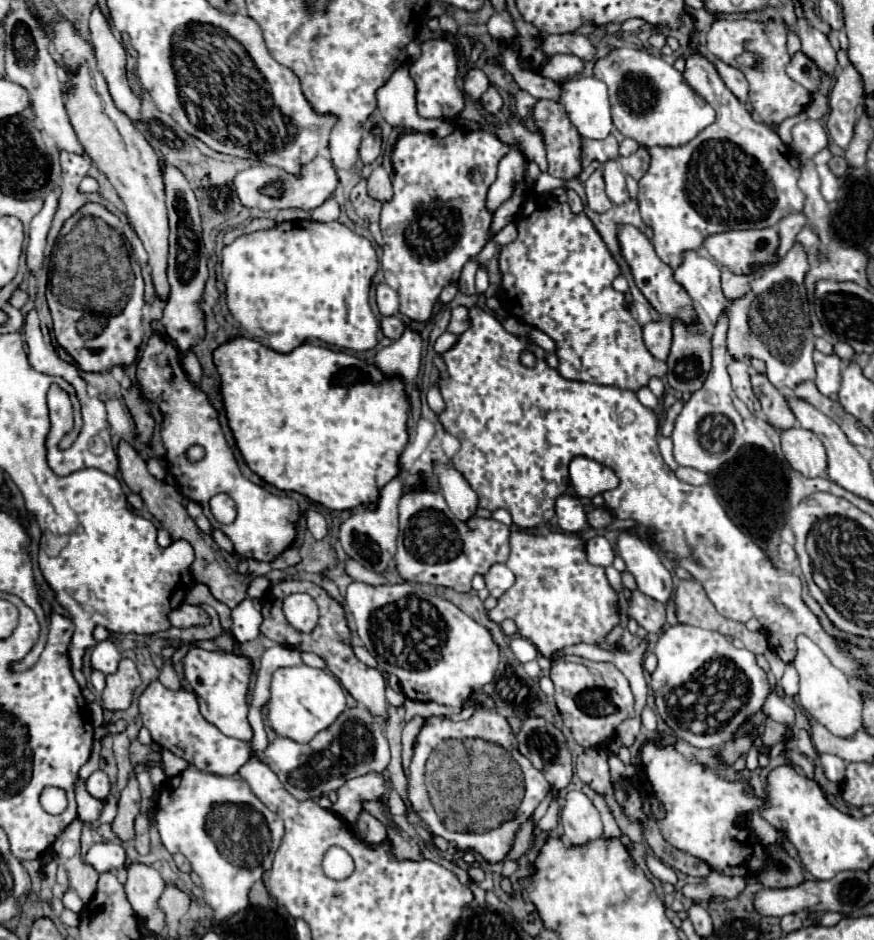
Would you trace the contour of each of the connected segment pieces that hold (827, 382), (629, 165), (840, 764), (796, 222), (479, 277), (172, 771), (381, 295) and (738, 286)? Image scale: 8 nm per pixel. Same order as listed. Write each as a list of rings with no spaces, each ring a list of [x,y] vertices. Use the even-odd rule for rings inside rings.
[[[815,351],[815,385],[823,395],[833,395],[841,387],[841,359],[837,355],[823,355]]]
[[[639,147],[635,153],[631,153],[629,157],[617,157],[617,161],[619,161],[619,165],[621,165],[621,171],[625,173],[625,175],[631,175],[635,181],[639,181],[643,175],[645,175],[645,171],[649,169],[649,153],[647,153],[647,149],[645,147]]]
[[[819,755],[819,759],[821,759],[823,771],[825,771],[825,777],[829,781],[841,783],[845,779],[845,761],[841,761],[835,755]]]
[[[793,213],[789,217],[783,217],[777,225],[777,231],[779,231],[779,237],[781,237],[781,245],[779,245],[779,255],[783,257],[795,243],[795,237],[797,233],[807,225],[807,217],[805,213]]]
[[[484,266],[479,267],[475,275],[476,294],[483,294],[489,287],[488,272]]]
[[[167,749],[161,751],[161,757],[163,757],[163,771],[165,771],[167,777],[173,777],[173,775],[177,775],[177,773],[181,773],[181,771],[185,771],[189,767],[189,763],[185,759],[173,755]]]
[[[379,283],[375,293],[377,293],[377,307],[379,307],[381,315],[397,315],[399,313],[399,297],[387,283]]]
[[[721,269],[721,283],[723,283],[723,293],[733,301],[749,291],[749,283],[757,275],[735,275],[727,269]]]

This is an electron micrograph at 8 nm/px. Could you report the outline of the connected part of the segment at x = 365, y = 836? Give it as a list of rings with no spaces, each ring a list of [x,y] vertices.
[[[363,810],[356,822],[361,838],[367,843],[381,843],[385,837],[387,837],[387,831],[385,831],[385,825],[381,821],[377,821],[371,813]]]

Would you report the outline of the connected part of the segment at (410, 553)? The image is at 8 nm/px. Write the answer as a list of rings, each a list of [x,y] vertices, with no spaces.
[[[415,487],[399,501],[399,539],[395,565],[403,579],[443,585],[455,591],[471,591],[475,573],[485,575],[493,563],[505,563],[509,557],[511,529],[495,519],[473,517],[461,523],[445,505],[441,493]]]

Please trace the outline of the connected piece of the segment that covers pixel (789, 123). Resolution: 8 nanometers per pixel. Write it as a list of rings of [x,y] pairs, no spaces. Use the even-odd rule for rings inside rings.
[[[799,113],[799,115],[795,115],[795,117],[789,117],[789,119],[785,119],[785,121],[779,125],[777,133],[779,133],[781,141],[785,141],[785,145],[789,145],[789,143],[791,143],[791,127],[793,127],[795,123],[803,121],[803,119],[807,119],[807,115],[805,115],[805,113]]]

